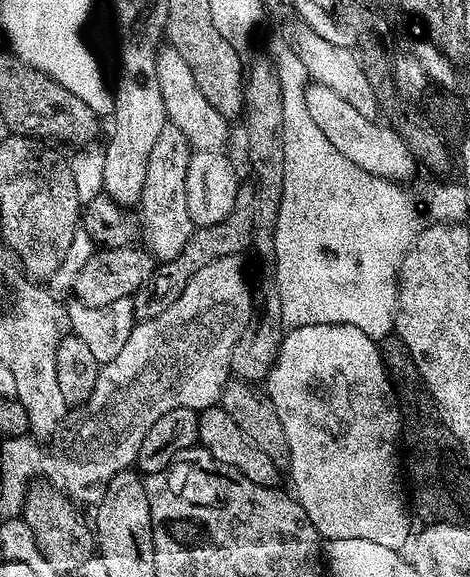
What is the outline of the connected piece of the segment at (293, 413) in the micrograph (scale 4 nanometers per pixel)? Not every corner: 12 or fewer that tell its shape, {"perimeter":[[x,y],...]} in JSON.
{"perimeter":[[286,330],[265,392],[327,541],[408,538],[376,338]]}

